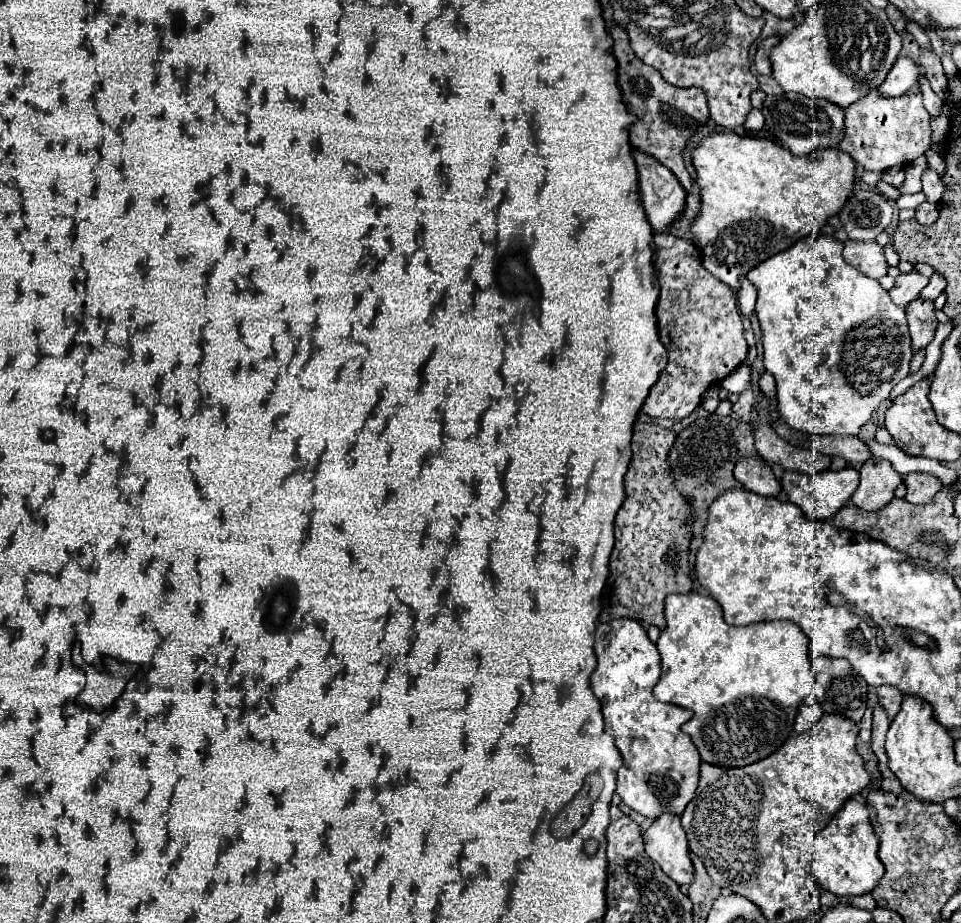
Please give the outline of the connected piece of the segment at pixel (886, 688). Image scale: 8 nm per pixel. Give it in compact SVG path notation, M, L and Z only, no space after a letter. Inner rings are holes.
M881 685L881 687L877 687L875 691L877 691L879 705L887 711L889 721L893 721L893 717L897 715L897 711L899 711L899 707L901 707L903 693L901 693L897 687L891 687L891 685Z

